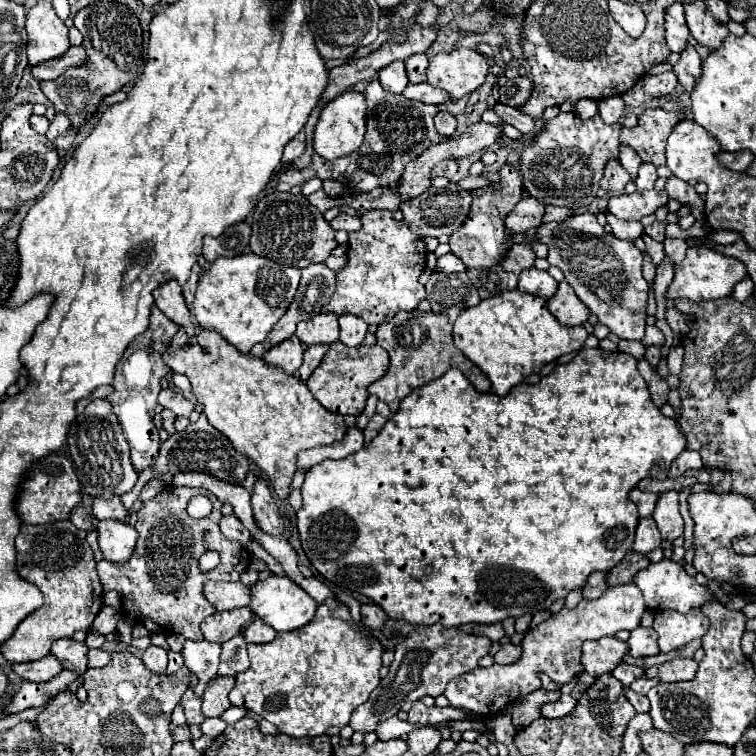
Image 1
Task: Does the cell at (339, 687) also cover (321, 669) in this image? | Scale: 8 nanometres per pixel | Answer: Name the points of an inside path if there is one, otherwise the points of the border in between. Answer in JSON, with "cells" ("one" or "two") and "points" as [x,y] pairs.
{"cells":"one","points":[[332,677]]}

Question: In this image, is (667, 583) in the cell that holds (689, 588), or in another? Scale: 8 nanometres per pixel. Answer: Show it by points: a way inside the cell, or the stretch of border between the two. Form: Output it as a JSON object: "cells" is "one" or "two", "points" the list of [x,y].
{"cells":"one","points":[[679,588]]}

